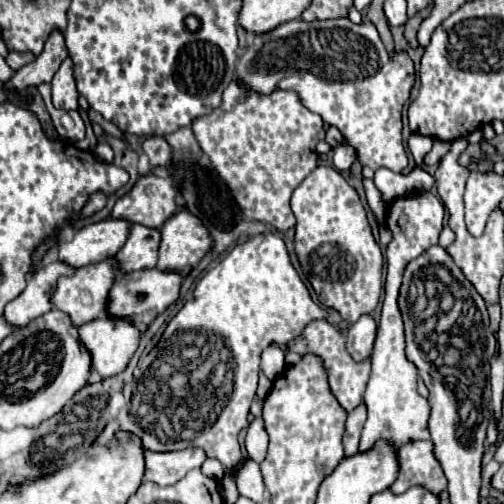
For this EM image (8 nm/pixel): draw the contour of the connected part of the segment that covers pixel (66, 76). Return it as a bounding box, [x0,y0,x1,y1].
[52,58,78,110]

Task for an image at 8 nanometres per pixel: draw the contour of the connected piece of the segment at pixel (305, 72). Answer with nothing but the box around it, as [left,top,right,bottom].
[238,18,416,172]

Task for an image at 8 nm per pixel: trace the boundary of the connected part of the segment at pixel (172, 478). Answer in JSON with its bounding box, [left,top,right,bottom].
[144,446,206,486]

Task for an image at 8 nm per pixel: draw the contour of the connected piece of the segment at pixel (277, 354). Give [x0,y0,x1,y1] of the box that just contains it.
[262,346,286,380]

